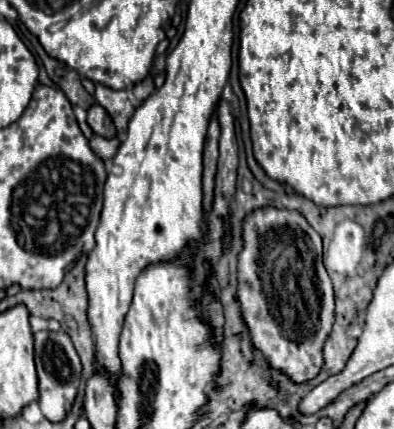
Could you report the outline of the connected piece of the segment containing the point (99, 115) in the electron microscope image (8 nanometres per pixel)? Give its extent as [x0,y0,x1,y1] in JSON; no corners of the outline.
[87,105,117,139]

